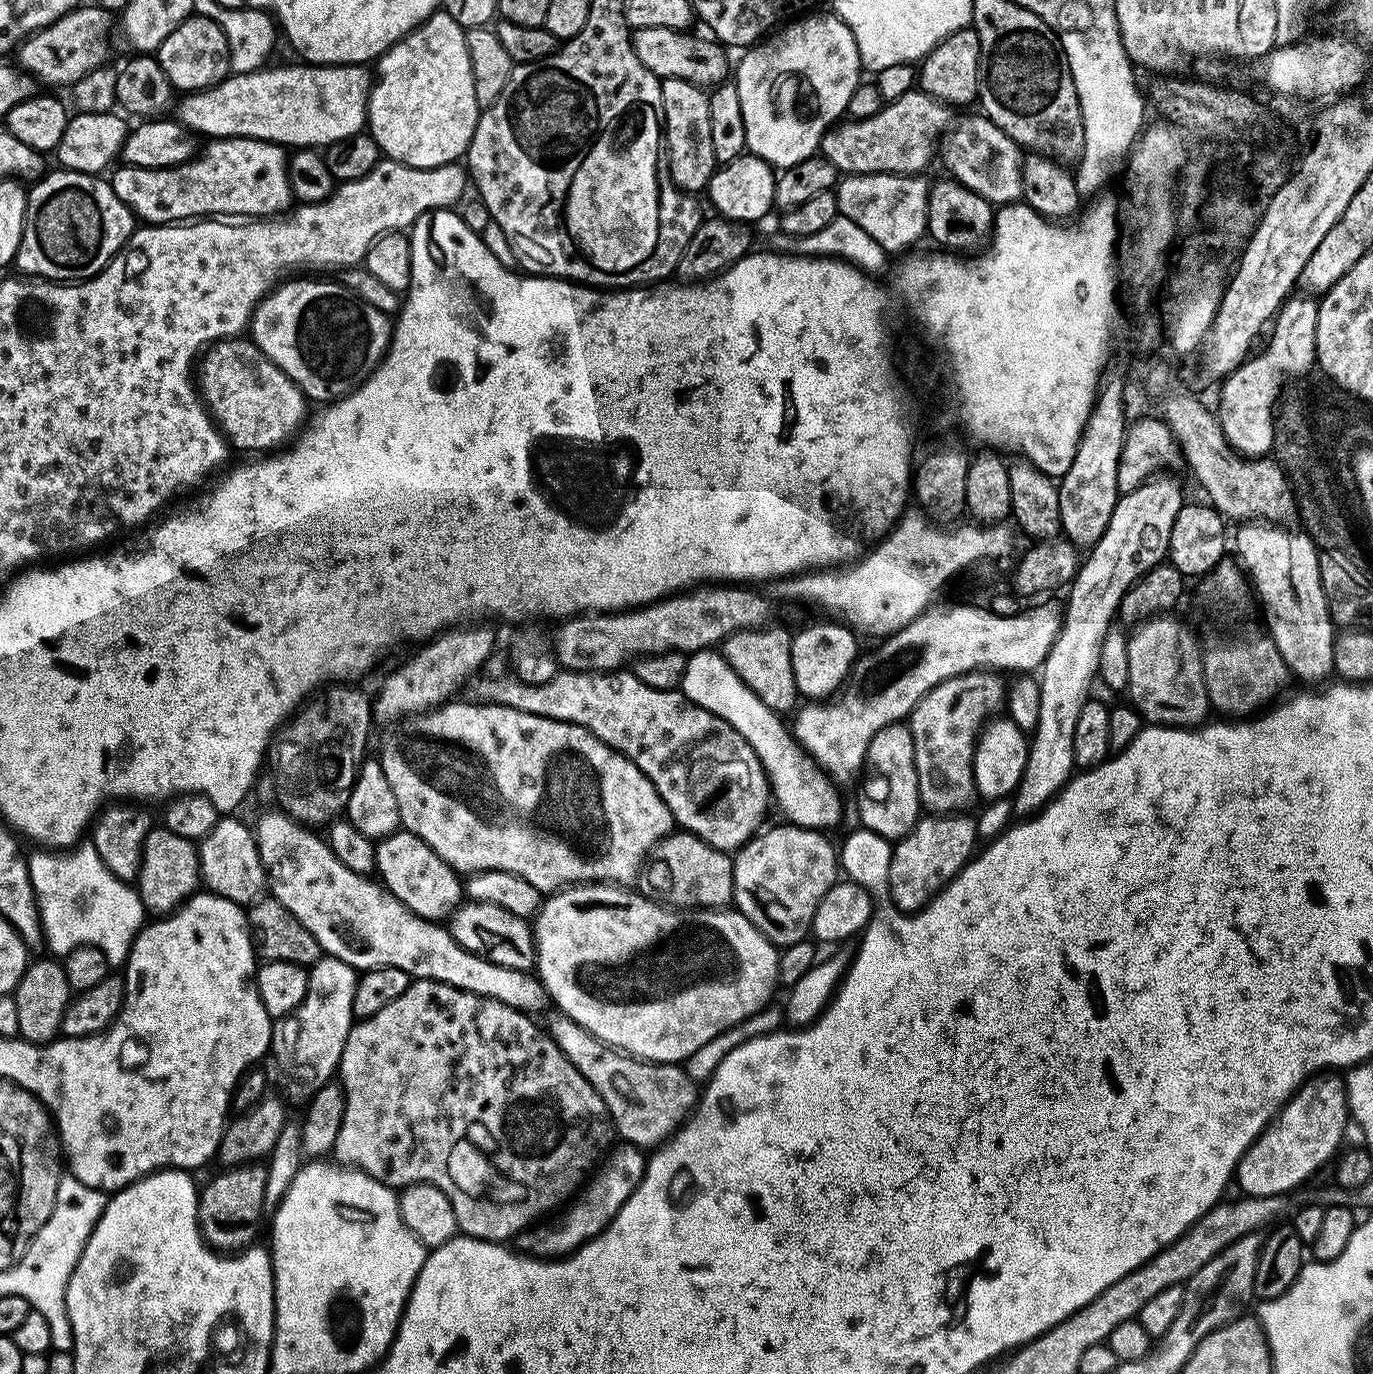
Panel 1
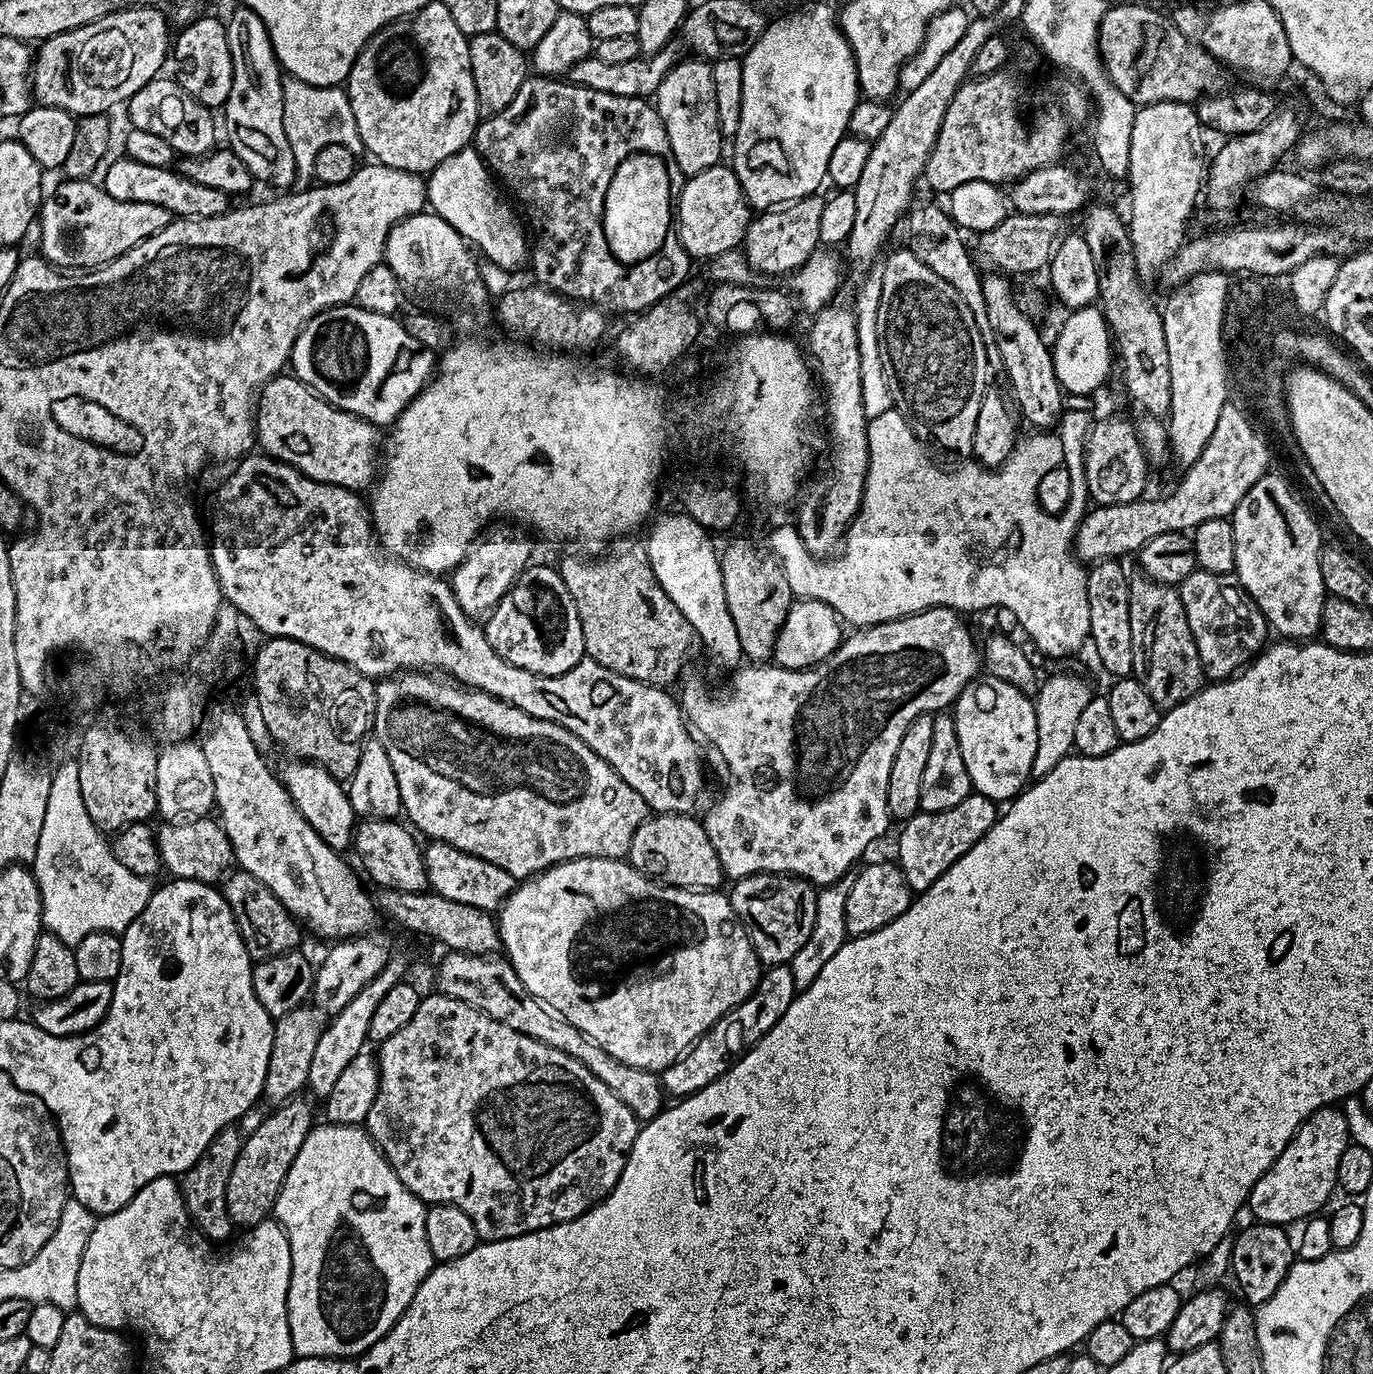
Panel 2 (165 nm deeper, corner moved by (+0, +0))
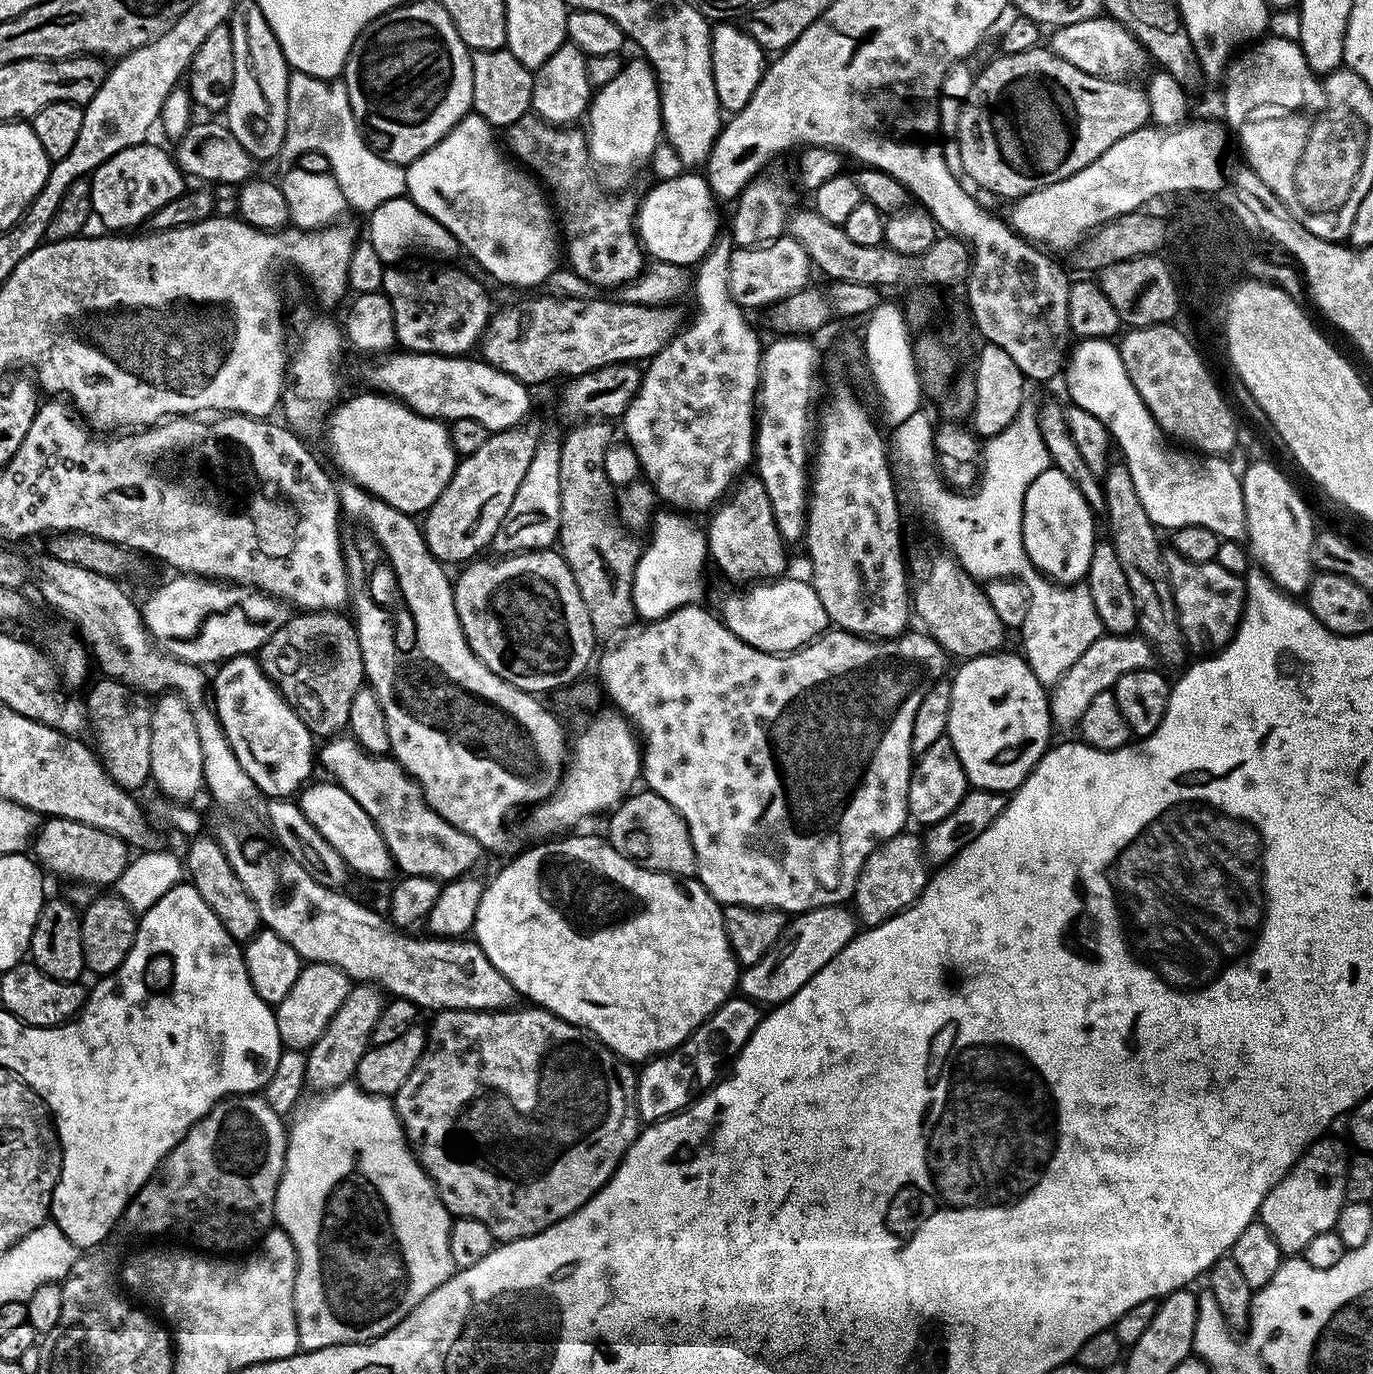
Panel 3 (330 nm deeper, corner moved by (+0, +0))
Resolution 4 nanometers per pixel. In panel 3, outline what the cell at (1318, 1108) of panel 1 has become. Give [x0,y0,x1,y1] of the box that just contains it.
[1258,1139,1350,1253]

